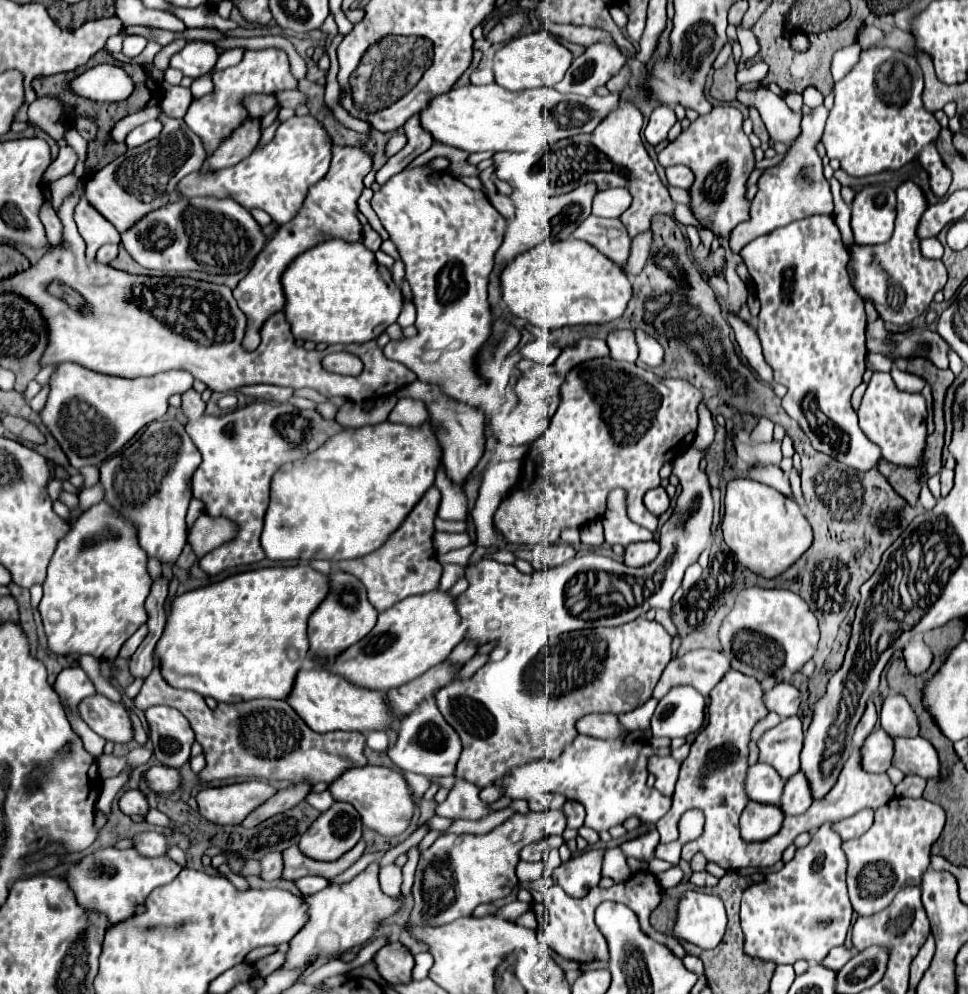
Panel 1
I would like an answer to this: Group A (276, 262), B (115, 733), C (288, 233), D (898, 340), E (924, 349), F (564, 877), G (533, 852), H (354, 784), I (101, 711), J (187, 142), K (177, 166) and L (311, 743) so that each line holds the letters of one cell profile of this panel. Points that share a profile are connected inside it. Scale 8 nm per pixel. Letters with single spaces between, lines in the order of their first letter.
A C
B I
D E
F
G
H
J K
L

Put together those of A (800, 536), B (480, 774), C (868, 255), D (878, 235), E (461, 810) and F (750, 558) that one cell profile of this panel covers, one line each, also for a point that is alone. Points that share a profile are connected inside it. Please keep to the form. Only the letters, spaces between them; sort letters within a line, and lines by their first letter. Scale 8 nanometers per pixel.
A F
B
C
D
E

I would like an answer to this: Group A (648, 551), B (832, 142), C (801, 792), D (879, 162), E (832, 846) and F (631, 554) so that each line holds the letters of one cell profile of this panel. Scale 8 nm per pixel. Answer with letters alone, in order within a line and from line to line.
A F
B D
C
E

